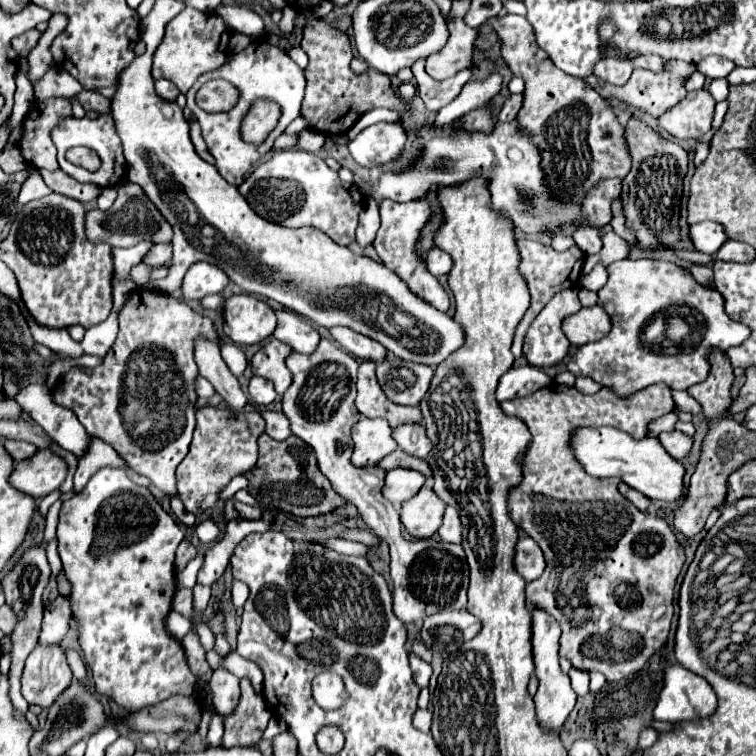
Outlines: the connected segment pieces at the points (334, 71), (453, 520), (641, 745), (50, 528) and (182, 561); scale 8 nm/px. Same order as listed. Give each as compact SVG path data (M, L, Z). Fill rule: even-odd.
M312 8L300 10L300 16L304 18L304 38L302 38L302 50L306 50L310 64L306 66L306 98L302 104L302 118L306 120L306 126L320 132L320 134L330 134L330 136L340 136L346 134L356 120L374 110L374 108L388 108L398 114L410 114L412 104L400 98L390 82L390 76L378 72L378 70L366 70L362 74L356 74L350 68L352 60L352 46L350 38L328 26L322 18L312 12Z
M452 506L446 508L446 514L442 518L442 526L440 526L438 534L444 542L452 542L452 544L462 542L462 526L460 526L460 518L456 514L456 508L452 508Z
M652 728L642 730L640 740L638 740L636 748L644 751L648 746L652 746L652 744L656 742L656 738L658 738L658 730L652 730Z
M62 500L54 502L50 506L50 510L48 510L48 514L46 514L46 534L44 534L44 542L42 542L44 546L46 546L48 540L56 538L56 524L58 524L58 512L60 512L60 508L62 508Z
M182 540L180 546L178 546L178 552L176 552L176 560L174 560L176 572L184 570L186 564L188 564L192 558L196 558L196 548L194 548L188 540Z

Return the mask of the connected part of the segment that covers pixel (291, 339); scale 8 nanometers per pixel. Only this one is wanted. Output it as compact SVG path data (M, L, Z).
M284 308L276 310L276 318L278 318L278 326L274 330L276 340L288 344L294 352L302 352L302 354L310 354L316 348L320 334L312 328L308 320Z

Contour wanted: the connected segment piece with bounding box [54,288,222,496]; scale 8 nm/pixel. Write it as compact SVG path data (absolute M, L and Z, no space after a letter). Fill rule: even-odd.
M138 290L140 298L134 294L128 298L120 312L120 332L114 346L108 350L104 364L94 368L92 374L84 374L80 368L72 368L54 388L54 398L62 406L74 410L88 434L108 442L126 464L150 478L150 482L168 496L176 496L176 466L188 454L188 446L194 432L194 412L196 412L196 392L194 378L198 368L194 362L194 338L208 336L208 340L222 344L216 336L214 324L208 316L194 312L184 300L166 294L152 294L150 290Z

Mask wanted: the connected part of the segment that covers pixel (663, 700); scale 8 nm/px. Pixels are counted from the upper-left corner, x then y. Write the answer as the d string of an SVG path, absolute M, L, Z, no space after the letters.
M668 666L664 674L664 688L660 692L658 704L654 708L654 718L656 720L666 720L666 722L690 722L690 720L700 720L708 718L716 712L718 708L718 696L714 688L694 672L686 670L684 666Z

